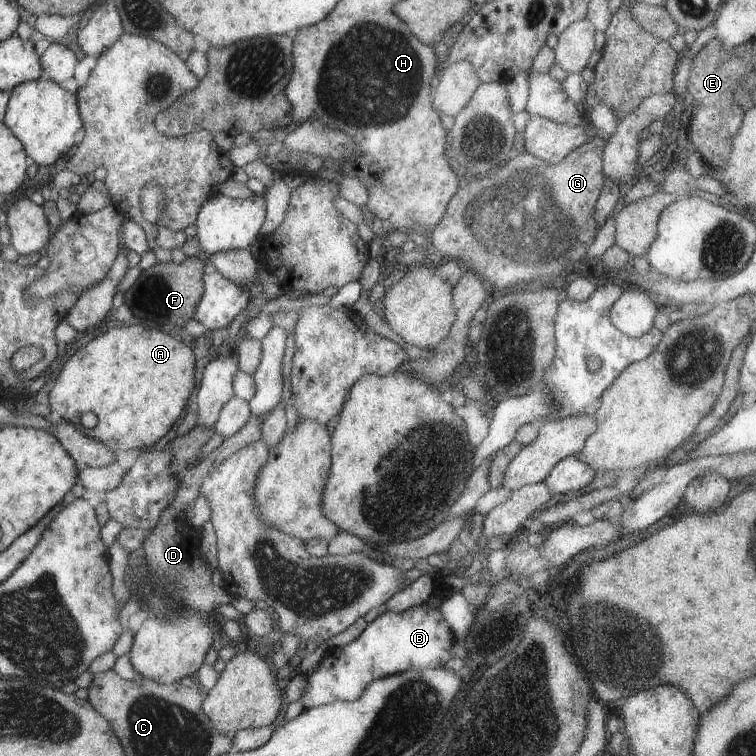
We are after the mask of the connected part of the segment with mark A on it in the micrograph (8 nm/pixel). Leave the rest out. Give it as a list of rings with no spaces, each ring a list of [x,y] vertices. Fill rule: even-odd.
[[[130,325],[123,328],[111,328],[105,334],[93,338],[83,348],[78,348],[61,368],[55,384],[48,392],[48,402],[52,416],[71,422],[75,430],[85,434],[101,444],[106,444],[111,452],[130,448],[153,446],[167,431],[173,422],[181,416],[183,408],[194,386],[195,358],[189,346],[172,333],[164,334],[157,328]],[[85,413],[95,414],[97,423],[91,429],[79,423],[79,417]]]

